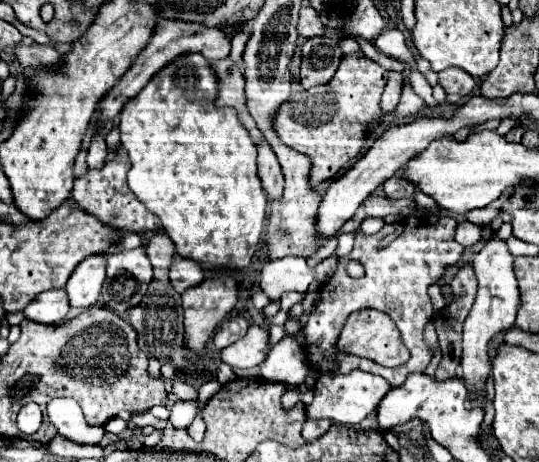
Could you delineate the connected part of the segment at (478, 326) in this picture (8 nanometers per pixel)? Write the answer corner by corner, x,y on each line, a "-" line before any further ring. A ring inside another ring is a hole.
490,231
490,235
482,241
482,249
474,255
474,271
478,277
478,295
472,305
472,311
468,313
468,317
464,321
464,347
462,347
462,363
460,363
462,377
466,379
466,385
468,385
470,401
474,401
476,393
484,391
484,383
486,383
486,377
490,371
488,351
486,351
488,341
494,335
498,335
514,325
518,305
522,305
512,261
514,261
514,255
508,251
506,241
496,237
494,231

